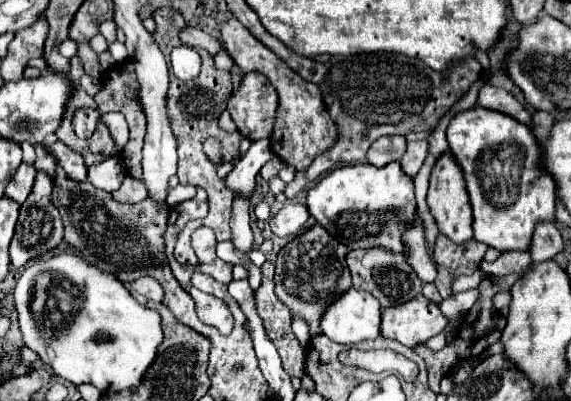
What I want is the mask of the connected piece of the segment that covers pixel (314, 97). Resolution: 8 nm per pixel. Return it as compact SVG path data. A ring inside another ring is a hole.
M229 19L227 23L221 25L221 39L227 53L231 55L235 65L241 69L241 73L259 71L275 87L279 95L279 107L275 113L275 127L269 137L271 151L285 165L295 167L295 171L305 171L315 159L315 155L319 155L319 151L327 151L327 147L331 147L331 143L337 137L335 125L327 115L319 87L315 87L313 83L307 83L295 71L291 71L275 53L271 53L261 41L257 41L247 31L247 27L243 27L237 19Z

